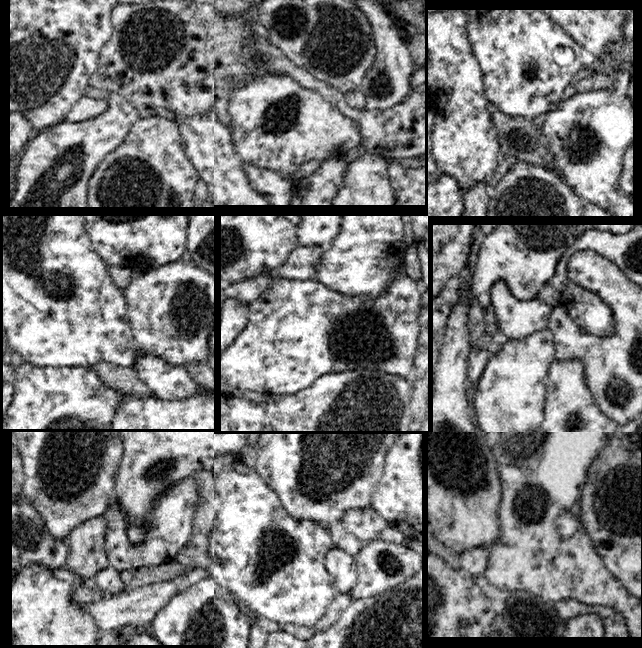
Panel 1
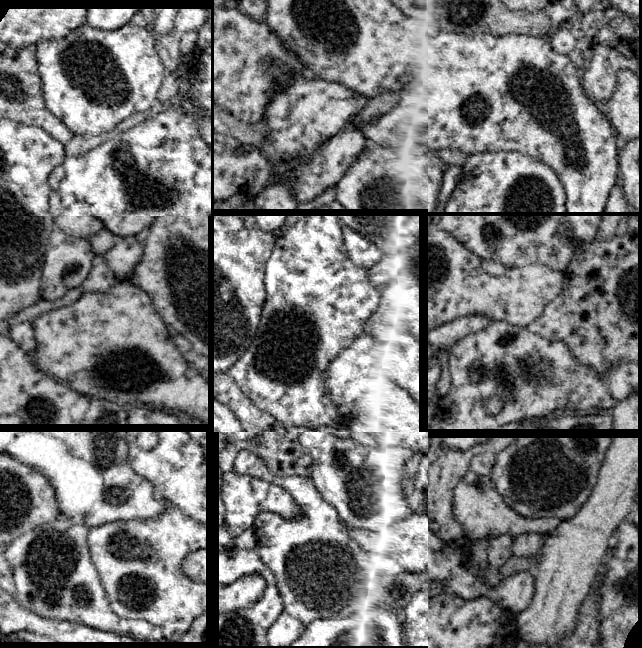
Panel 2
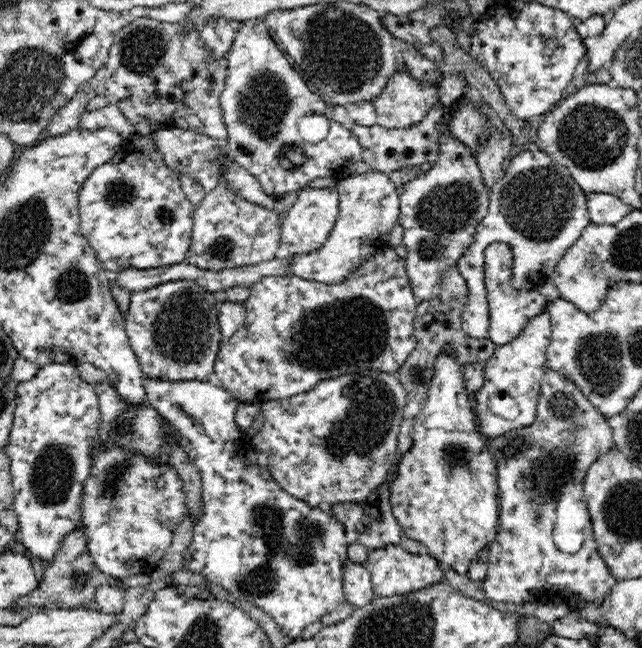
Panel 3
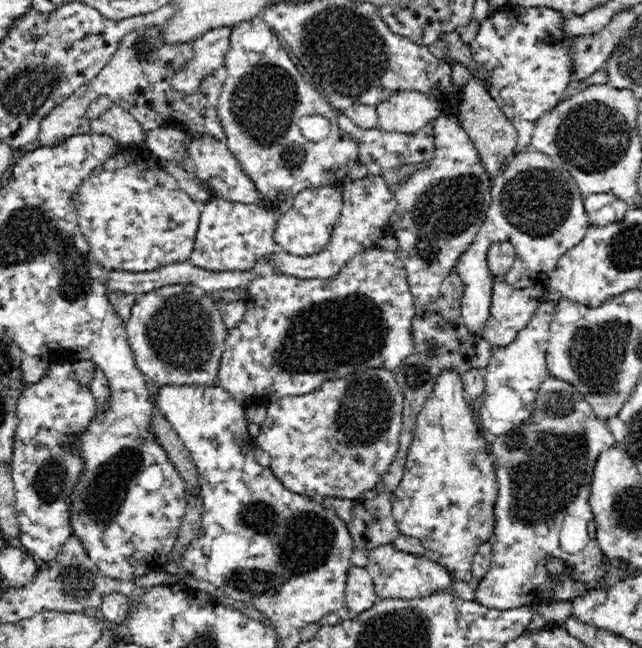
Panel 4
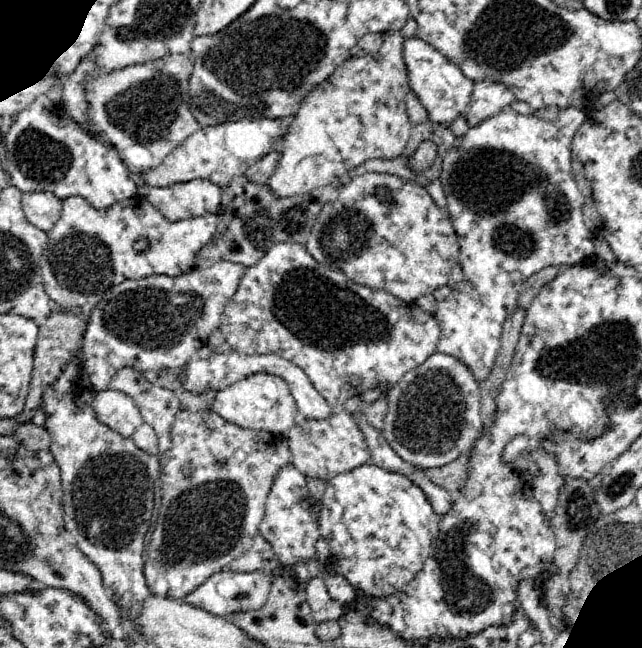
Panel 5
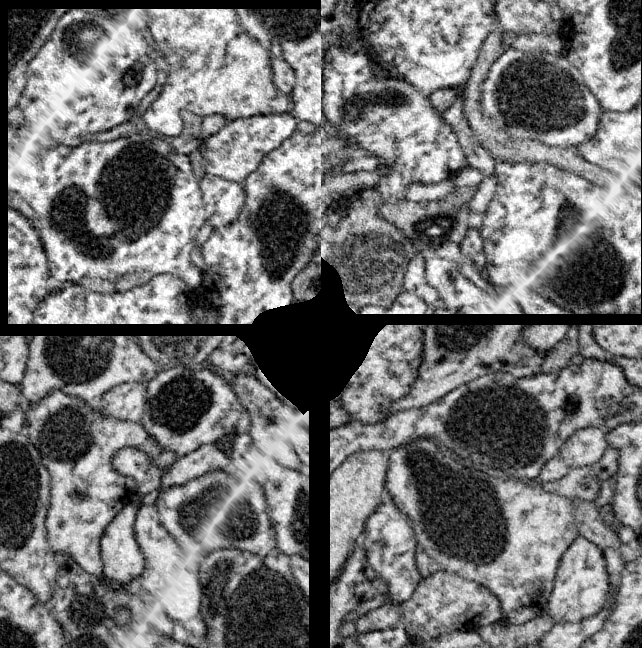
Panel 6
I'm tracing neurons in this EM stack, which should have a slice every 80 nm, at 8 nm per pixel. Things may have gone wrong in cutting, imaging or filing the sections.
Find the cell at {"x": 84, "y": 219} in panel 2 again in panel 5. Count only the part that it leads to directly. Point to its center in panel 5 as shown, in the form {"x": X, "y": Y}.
{"x": 487, "y": 97}

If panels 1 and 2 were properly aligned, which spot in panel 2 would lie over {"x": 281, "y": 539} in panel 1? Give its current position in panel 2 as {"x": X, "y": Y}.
{"x": 146, "y": 203}

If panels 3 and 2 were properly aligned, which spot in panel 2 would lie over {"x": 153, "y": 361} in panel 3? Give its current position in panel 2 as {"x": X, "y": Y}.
{"x": 370, "y": 157}

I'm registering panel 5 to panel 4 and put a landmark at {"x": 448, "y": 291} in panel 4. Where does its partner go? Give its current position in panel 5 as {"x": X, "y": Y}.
{"x": 207, "y": 258}

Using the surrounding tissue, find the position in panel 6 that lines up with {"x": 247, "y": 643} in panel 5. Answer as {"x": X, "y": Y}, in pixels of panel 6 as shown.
{"x": 336, "y": 546}

